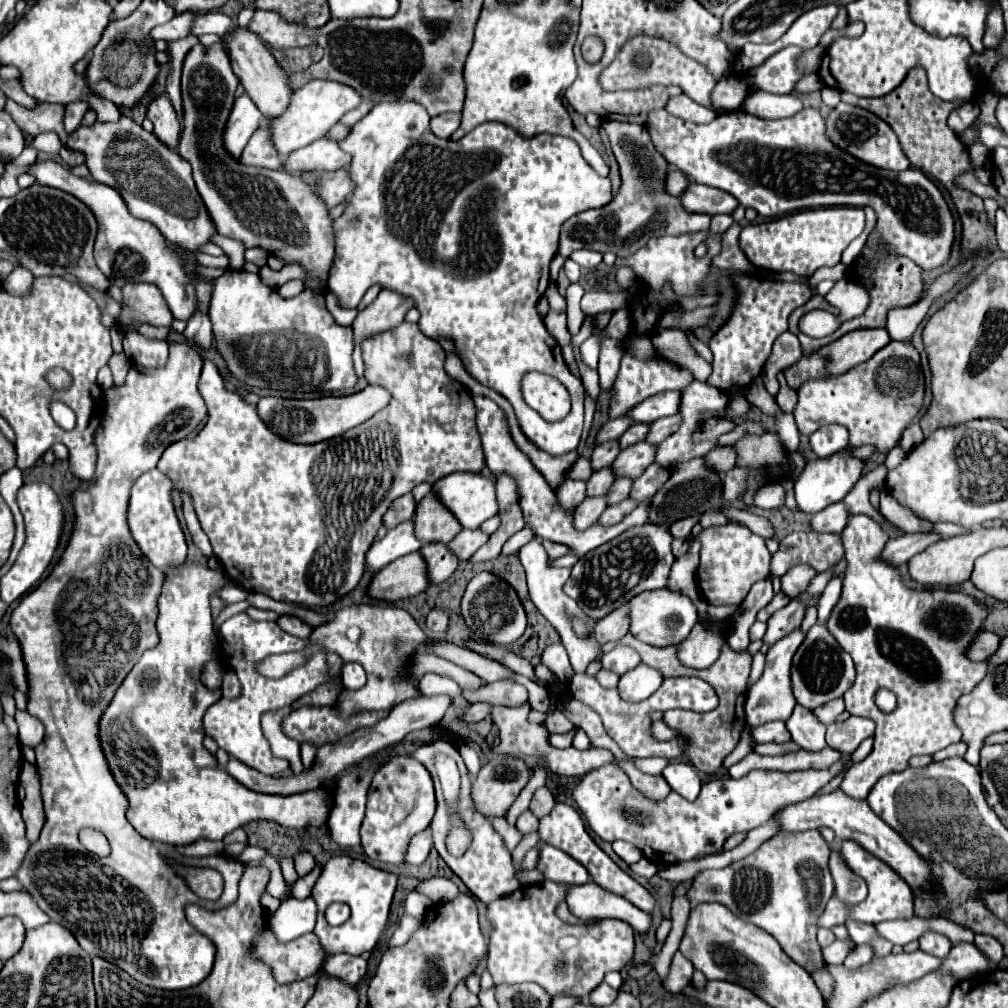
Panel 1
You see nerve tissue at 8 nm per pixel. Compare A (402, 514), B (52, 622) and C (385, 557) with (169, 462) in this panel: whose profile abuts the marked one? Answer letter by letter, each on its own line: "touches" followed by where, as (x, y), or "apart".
A: touches (390, 503)
B: touches (199, 391)
C: touches (365, 554)

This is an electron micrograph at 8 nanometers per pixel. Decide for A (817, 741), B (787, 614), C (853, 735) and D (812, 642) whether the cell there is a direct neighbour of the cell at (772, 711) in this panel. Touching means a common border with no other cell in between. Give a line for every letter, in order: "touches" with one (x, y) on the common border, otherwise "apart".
A: touches (791, 712)
B: touches (785, 635)
C: apart
D: touches (790, 670)

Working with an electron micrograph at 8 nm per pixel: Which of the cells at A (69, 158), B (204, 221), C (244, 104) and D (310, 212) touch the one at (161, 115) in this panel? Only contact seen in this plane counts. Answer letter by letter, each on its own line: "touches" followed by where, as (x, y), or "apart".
A: apart
B: touches (163, 142)
C: apart
D: touches (180, 133)

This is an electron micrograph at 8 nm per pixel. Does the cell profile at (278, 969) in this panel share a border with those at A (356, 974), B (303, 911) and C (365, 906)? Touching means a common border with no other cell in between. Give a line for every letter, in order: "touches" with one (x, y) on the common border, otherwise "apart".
A: touches (323, 961)
B: touches (289, 940)
C: touches (320, 943)

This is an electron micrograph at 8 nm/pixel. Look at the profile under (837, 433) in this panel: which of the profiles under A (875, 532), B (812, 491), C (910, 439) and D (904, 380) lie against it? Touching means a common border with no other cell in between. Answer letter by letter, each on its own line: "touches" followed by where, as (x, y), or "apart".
A: apart
B: touches (834, 454)
C: apart
D: touches (834, 424)

